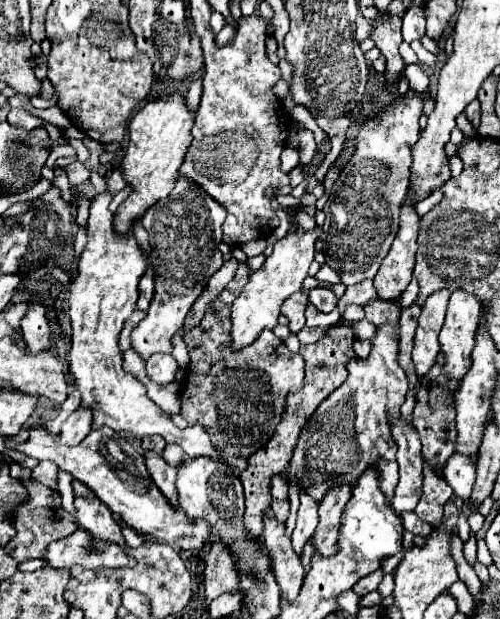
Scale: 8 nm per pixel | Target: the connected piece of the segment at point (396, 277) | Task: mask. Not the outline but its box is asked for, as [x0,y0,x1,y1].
[374,200,420,302]

